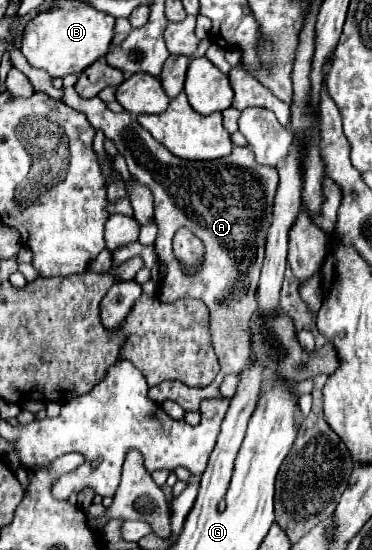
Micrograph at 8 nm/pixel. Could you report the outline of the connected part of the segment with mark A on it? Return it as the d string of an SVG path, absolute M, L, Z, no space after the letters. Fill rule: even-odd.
M64 88L60 102L64 102L76 112L82 112L96 130L104 132L104 136L110 138L118 152L126 158L132 176L140 184L150 188L154 196L154 222L158 226L154 248L158 260L166 266L166 276L158 282L156 290L158 300L175 302L190 296L202 300L210 308L209 330L221 367L214 382L204 388L190 388L178 380L172 380L148 390L148 398L154 404L172 400L180 404L186 412L198 412L202 400L220 398L220 384L224 376L238 374L242 372L242 368L246 368L246 364L250 364L248 324L254 308L258 308L256 288L264 262L266 236L272 222L278 172L276 168L262 166L254 160L254 152L250 150L250 146L246 146L248 142L240 132L232 134L232 142L236 148L226 158L210 162L190 162L170 154L164 144L154 140L150 132L138 124L134 114L116 114L108 110L98 96L82 98L74 88ZM182 226L188 226L200 240L204 240L206 246L204 264L194 276L186 276L172 254L172 238Z

